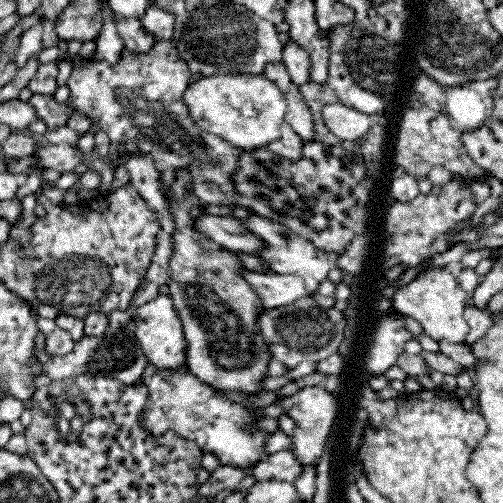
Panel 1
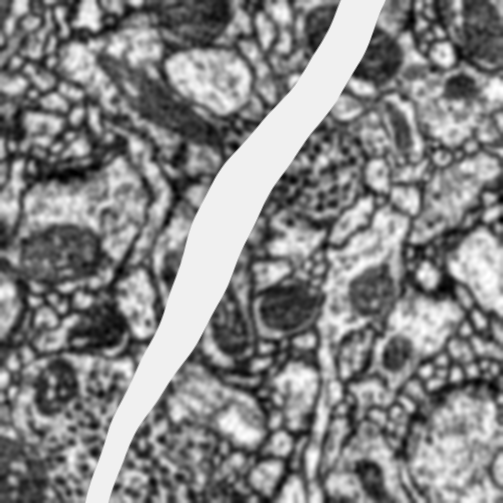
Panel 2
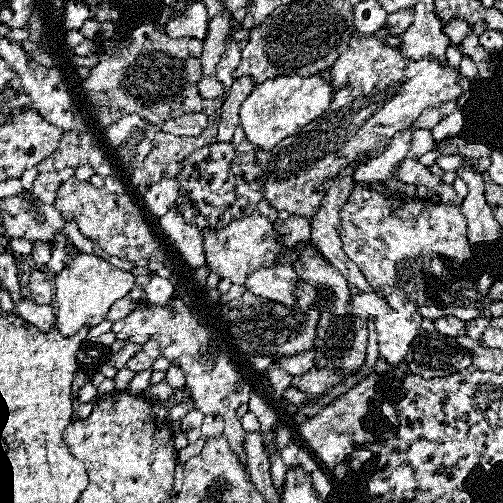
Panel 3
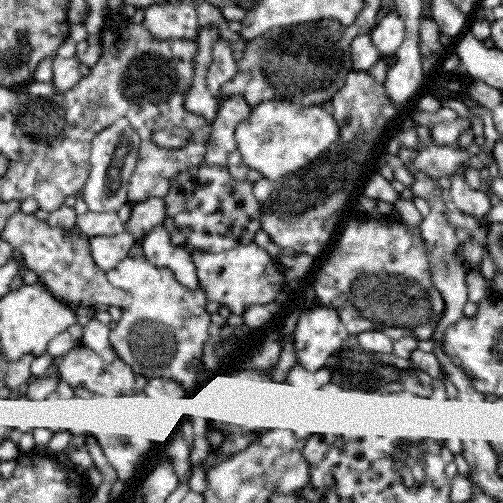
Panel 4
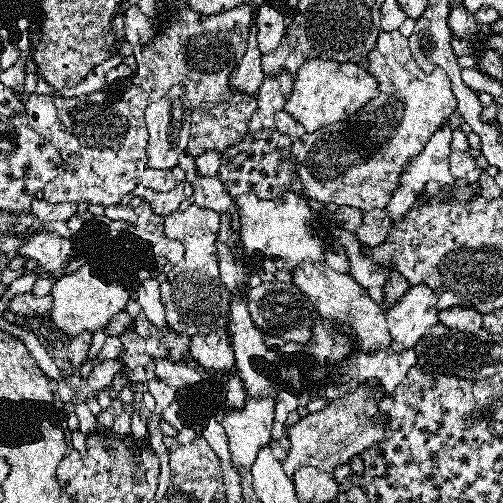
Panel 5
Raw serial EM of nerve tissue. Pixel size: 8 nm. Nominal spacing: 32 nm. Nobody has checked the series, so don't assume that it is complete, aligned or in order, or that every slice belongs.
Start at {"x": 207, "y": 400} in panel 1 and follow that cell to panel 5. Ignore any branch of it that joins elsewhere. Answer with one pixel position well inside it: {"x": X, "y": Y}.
{"x": 327, "y": 439}

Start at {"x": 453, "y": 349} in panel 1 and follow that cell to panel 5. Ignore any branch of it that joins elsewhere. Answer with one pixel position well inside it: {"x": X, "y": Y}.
{"x": 78, "y": 351}

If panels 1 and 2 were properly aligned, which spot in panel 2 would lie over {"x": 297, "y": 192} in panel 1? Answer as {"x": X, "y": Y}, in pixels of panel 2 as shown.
{"x": 303, "y": 179}

